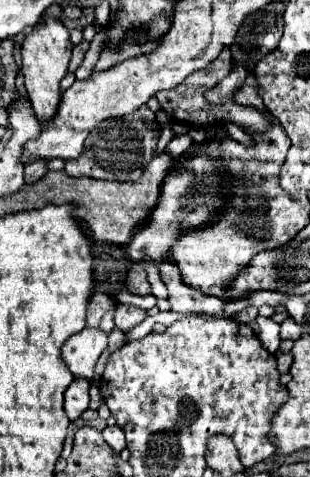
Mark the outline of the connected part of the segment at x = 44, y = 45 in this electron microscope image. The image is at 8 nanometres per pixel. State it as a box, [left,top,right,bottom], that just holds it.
[22,17,72,123]

